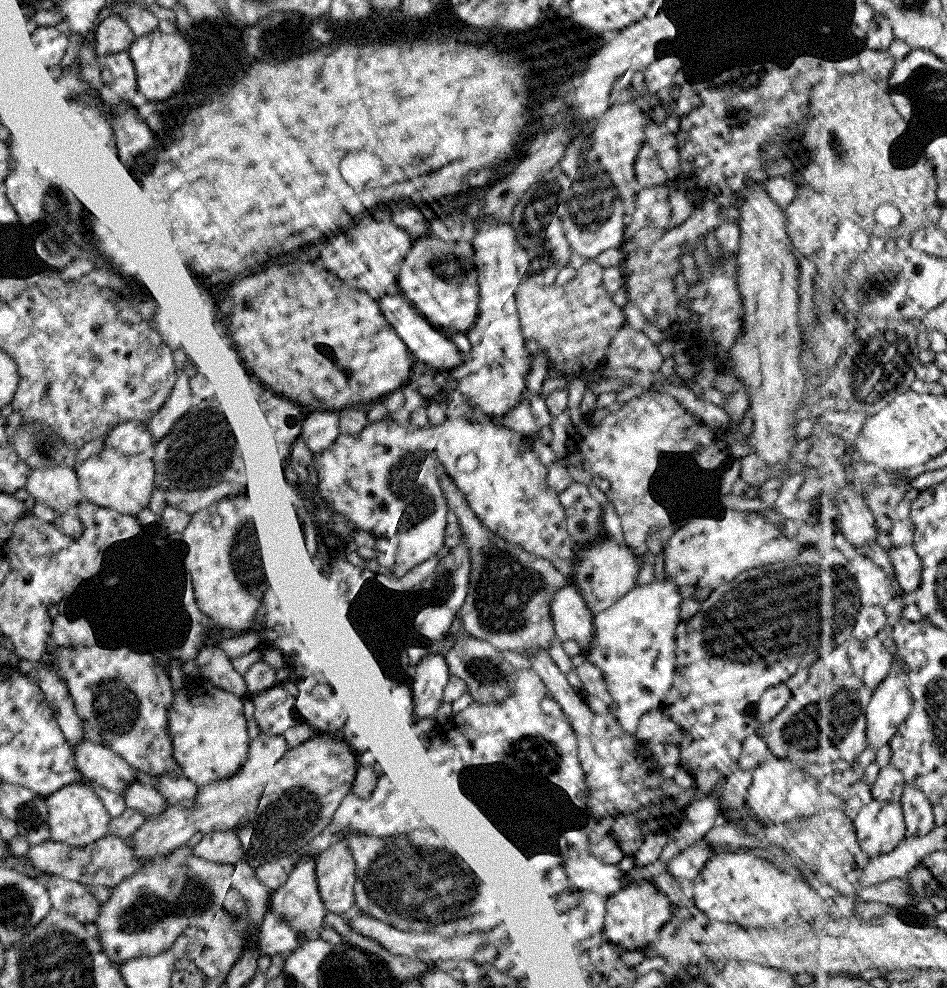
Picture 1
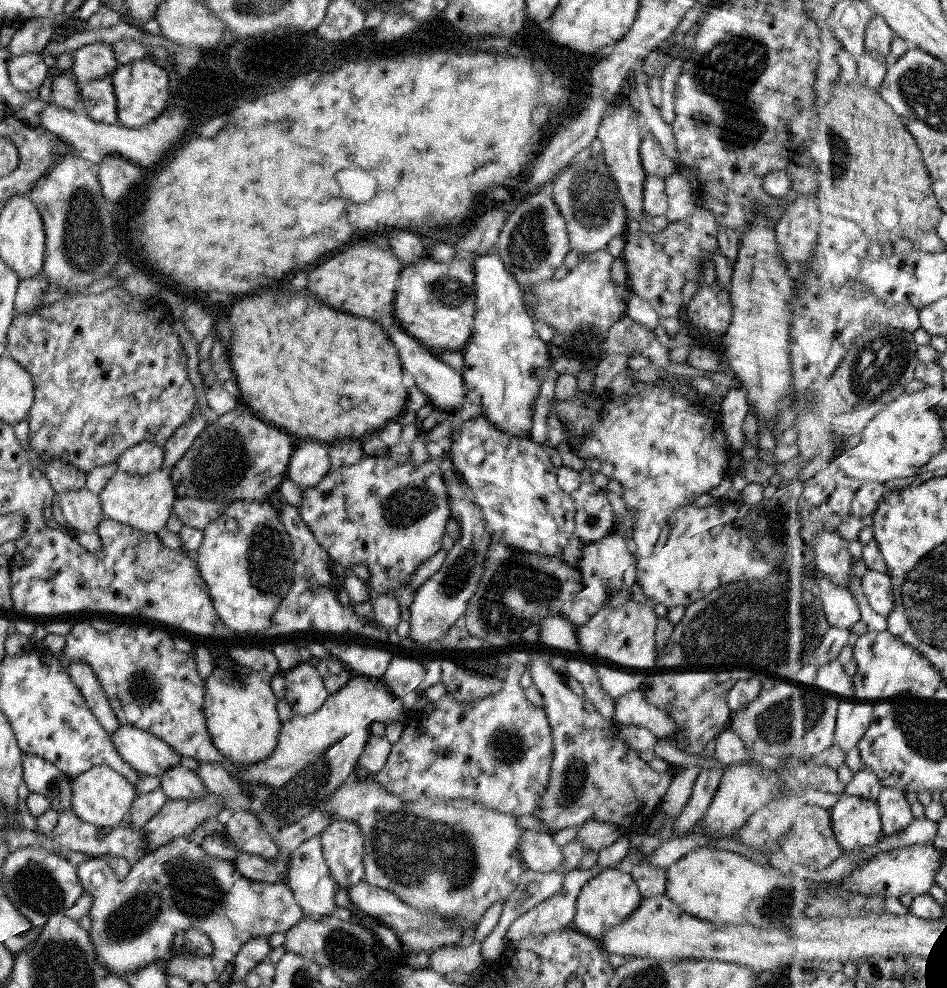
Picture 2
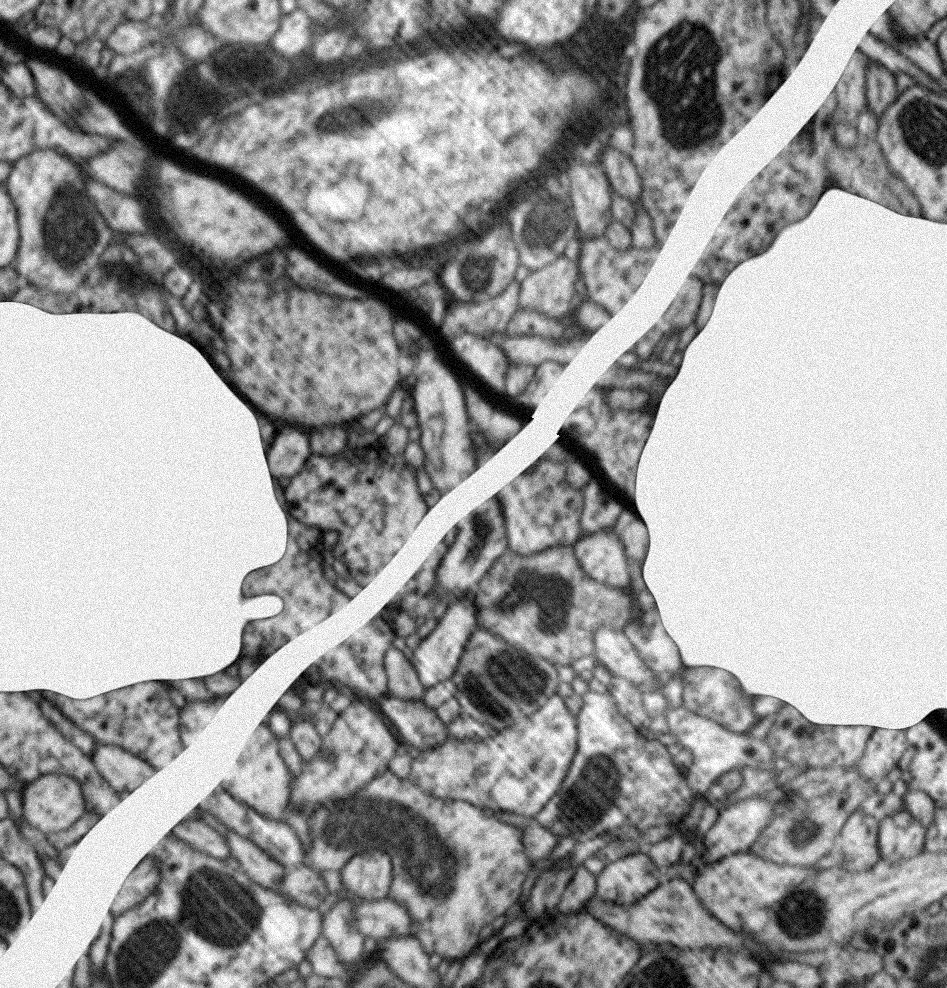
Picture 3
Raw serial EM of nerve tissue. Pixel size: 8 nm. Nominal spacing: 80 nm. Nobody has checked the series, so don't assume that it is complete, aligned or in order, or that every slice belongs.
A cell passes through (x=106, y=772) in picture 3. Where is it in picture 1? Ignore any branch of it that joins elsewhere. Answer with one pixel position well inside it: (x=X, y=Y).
(x=95, y=762)

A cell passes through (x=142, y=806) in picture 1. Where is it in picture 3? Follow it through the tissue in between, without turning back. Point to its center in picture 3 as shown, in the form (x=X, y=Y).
(x=198, y=834)

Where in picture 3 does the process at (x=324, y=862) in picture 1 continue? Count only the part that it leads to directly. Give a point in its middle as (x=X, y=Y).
(x=368, y=875)

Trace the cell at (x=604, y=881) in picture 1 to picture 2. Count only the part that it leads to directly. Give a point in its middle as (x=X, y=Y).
(x=536, y=851)

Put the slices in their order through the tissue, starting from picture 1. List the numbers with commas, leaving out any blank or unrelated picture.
1, 2, 3

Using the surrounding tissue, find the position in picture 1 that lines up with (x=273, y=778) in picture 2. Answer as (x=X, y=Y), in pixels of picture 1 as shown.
(x=243, y=800)

